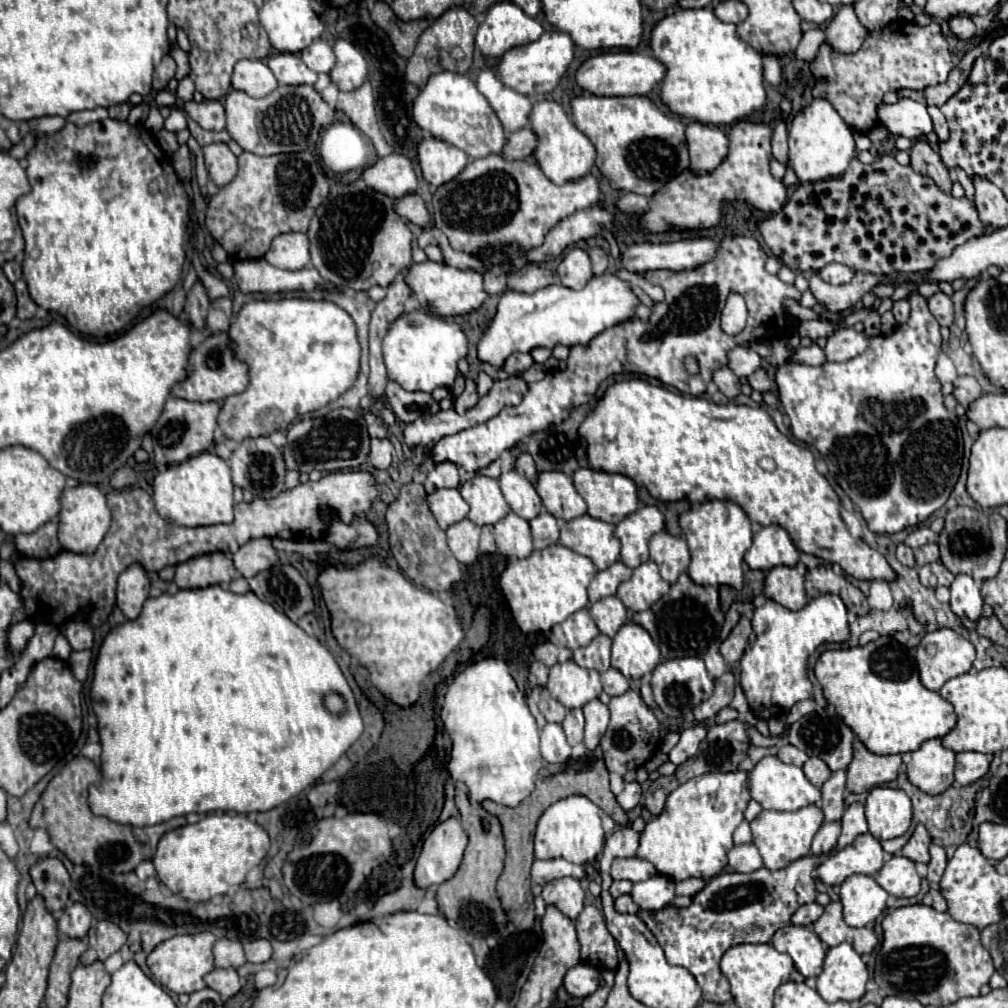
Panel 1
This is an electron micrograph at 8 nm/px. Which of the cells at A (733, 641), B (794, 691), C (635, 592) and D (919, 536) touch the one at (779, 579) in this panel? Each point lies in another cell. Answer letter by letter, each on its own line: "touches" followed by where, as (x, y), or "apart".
A: apart
B: touches (786, 606)
C: apart
D: apart

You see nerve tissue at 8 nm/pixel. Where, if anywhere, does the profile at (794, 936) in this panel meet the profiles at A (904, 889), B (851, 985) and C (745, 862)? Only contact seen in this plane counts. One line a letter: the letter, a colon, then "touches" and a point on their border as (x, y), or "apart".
A: apart
B: touches (822, 963)
C: apart

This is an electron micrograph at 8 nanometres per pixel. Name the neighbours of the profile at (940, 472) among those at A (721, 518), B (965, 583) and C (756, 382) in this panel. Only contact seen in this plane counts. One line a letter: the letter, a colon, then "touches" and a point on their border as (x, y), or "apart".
A: apart
B: apart
C: touches (775, 384)

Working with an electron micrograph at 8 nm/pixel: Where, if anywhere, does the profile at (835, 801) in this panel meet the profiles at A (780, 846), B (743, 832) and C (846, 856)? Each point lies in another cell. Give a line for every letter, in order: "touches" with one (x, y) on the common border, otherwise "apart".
A: touches (823, 814)
B: apart
C: apart

